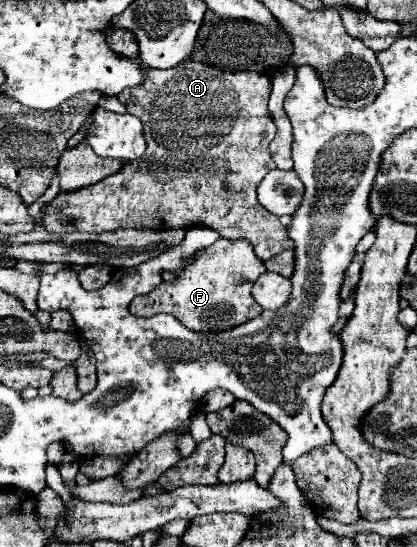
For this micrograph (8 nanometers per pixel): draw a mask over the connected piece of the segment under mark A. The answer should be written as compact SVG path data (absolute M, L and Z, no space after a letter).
M196 60L180 62L178 66L174 66L170 70L158 70L158 68L150 68L150 66L142 64L142 70L146 74L144 84L138 90L122 90L118 100L126 106L128 114L138 116L142 120L142 124L144 124L144 136L146 136L146 142L148 142L144 158L140 158L136 162L130 162L130 164L124 164L120 172L96 182L94 186L84 186L84 188L74 190L74 192L58 192L58 196L44 206L44 220L42 220L44 228L52 230L56 234L70 232L70 230L102 234L102 232L112 232L112 230L118 230L118 228L154 228L154 230L174 228L174 230L184 230L184 228L192 228L192 226L206 226L206 228L214 228L226 240L240 240L240 238L248 240L254 246L254 254L260 260L268 260L268 258L272 258L272 256L276 256L276 254L280 254L284 250L290 250L292 244L288 242L288 234L284 234L286 228L280 224L278 216L270 214L256 198L256 186L260 184L260 180L270 170L276 168L272 164L272 158L270 158L270 152L268 152L268 144L276 136L276 126L268 116L268 98L270 98L270 90L272 90L270 78L266 74L260 74L260 72L220 70L220 68L214 68L214 66L208 66L204 62L196 62Z

